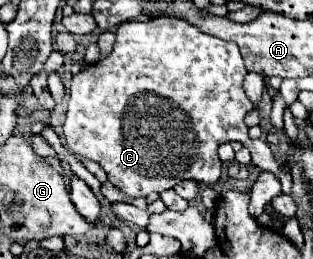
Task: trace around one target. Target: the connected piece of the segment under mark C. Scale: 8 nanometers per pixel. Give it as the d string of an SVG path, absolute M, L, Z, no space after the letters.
M156 17L122 23L116 29L112 53L72 77L70 103L64 121L66 147L76 155L100 163L108 181L132 199L172 189L184 179L216 183L222 175L218 147L230 141L240 141L248 147L253 165L278 175L280 165L268 143L248 137L244 115L252 111L254 105L242 89L246 73L240 49L234 42L206 35L182 19Z

